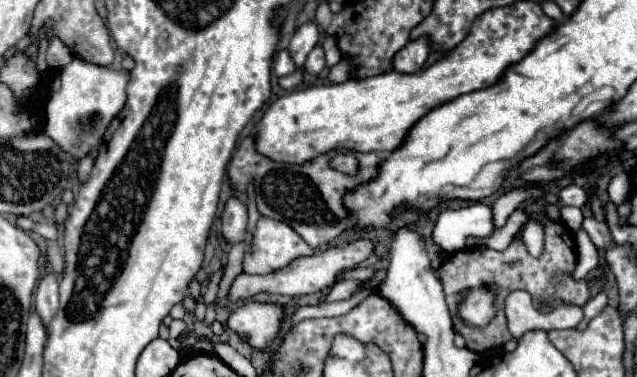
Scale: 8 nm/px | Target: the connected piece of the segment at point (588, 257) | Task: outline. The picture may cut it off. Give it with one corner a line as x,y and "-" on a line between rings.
579,230
575,234
575,244
577,244
577,268
575,268
573,276
579,280
579,278
585,278
593,268
597,268
599,254
585,230

